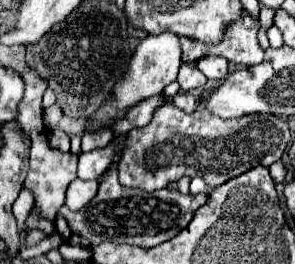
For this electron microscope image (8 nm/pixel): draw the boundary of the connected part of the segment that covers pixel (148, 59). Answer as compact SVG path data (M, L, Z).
M163 32L163 34L147 34L139 46L135 48L131 62L129 62L129 70L125 72L125 78L121 78L121 82L117 82L117 86L113 86L113 94L109 94L109 98L105 100L103 106L97 108L97 112L91 116L89 124L75 136L71 137L71 152L73 154L81 154L81 140L85 132L95 132L99 128L111 126L117 118L123 118L127 114L129 108L137 106L139 102L143 102L145 98L151 98L155 94L161 94L163 88L171 82L175 82L177 72L181 66L181 46L179 46L179 36L173 32Z

